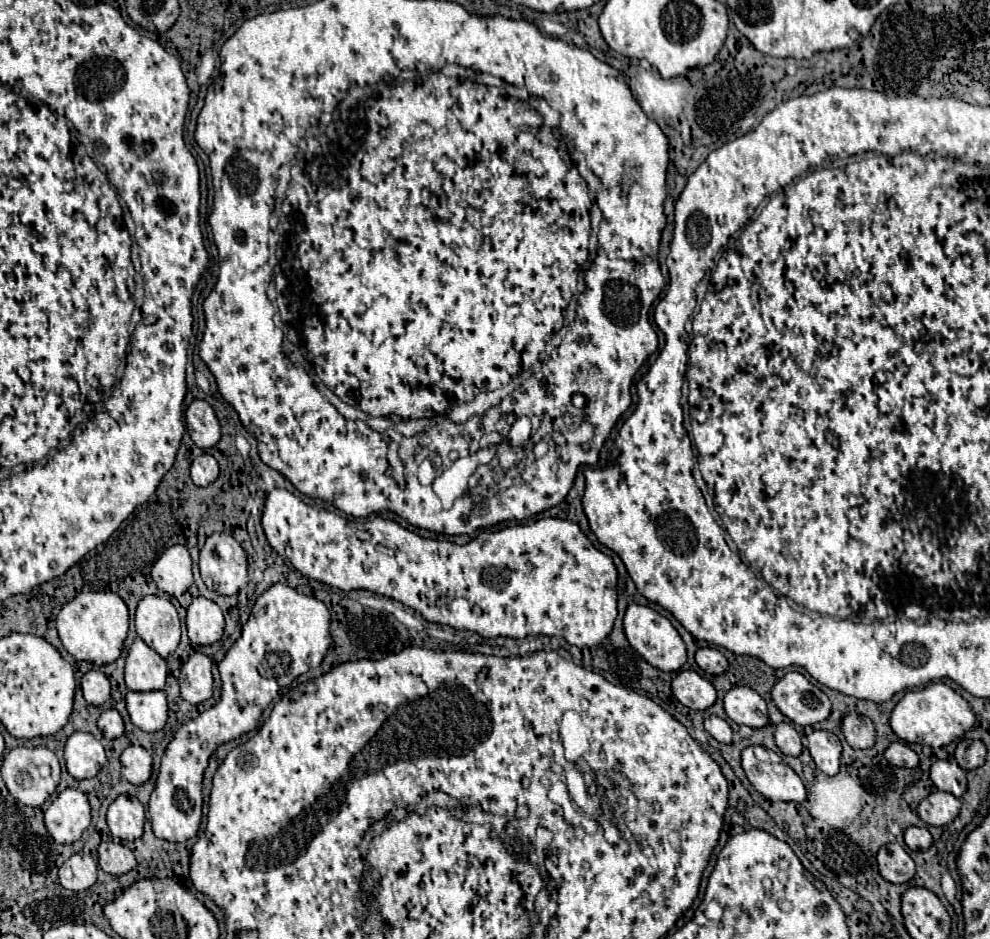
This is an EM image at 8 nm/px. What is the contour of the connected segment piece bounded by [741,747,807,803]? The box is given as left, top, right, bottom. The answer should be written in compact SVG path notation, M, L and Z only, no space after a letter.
M747 747L743 751L741 763L749 783L771 801L795 801L795 803L805 801L807 791L797 773L789 765L785 765L777 753L773 751L767 753L769 759L761 761L755 755L755 747Z

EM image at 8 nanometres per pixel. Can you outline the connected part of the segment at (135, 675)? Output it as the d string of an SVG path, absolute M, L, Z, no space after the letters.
M135 639L125 661L125 683L129 691L157 691L165 687L167 663L143 639Z

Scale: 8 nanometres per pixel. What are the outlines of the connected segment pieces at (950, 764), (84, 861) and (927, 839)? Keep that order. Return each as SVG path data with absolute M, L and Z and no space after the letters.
M937 761L931 765L931 781L939 791L963 797L967 791L967 777L955 761Z
M77 853L69 857L59 867L59 883L65 889L83 891L89 889L95 881L97 881L97 863L85 853Z
M909 827L905 831L905 843L913 851L927 851L933 845L933 837L925 827Z

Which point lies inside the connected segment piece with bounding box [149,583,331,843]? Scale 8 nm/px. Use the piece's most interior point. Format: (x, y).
(287, 634)

